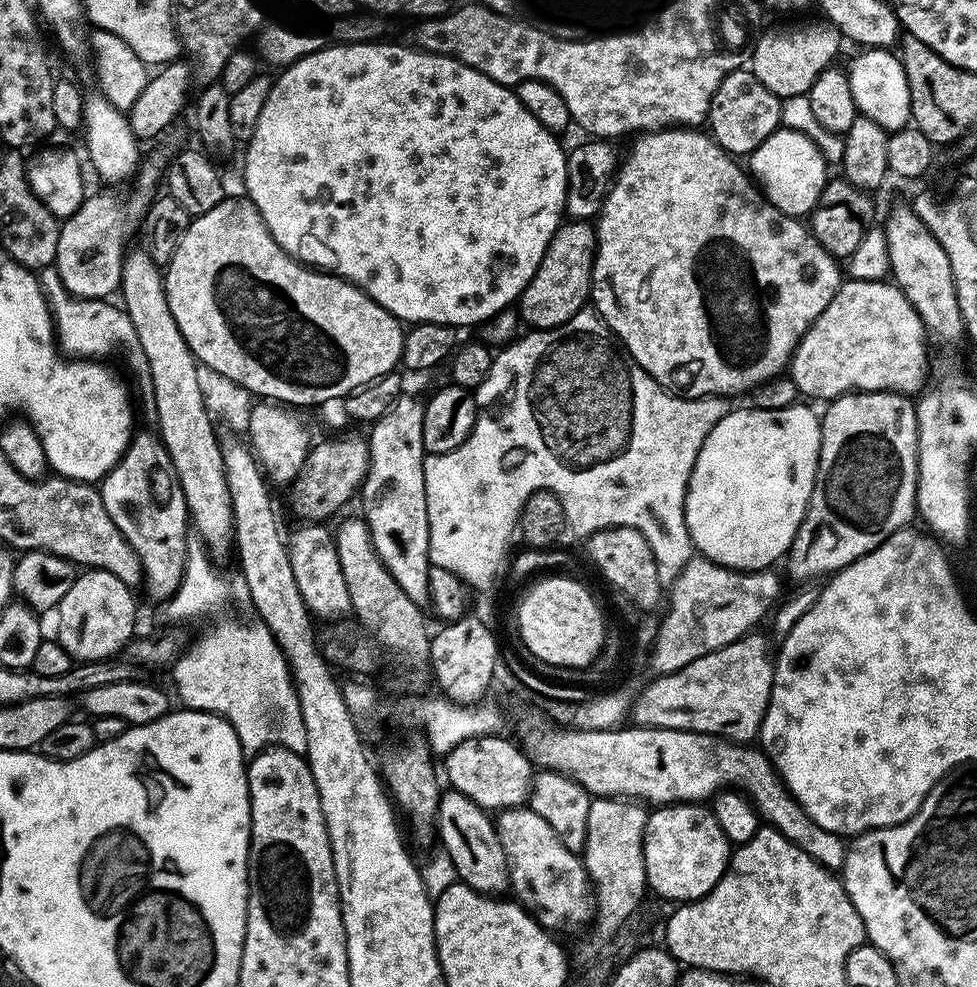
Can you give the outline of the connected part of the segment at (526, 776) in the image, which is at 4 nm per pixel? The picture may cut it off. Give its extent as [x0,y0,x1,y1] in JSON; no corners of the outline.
[442,734,534,810]

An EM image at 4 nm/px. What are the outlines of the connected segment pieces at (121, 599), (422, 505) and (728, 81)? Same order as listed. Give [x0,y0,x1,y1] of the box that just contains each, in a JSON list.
[[55,568,136,662],[358,394,430,606],[707,70,782,158]]

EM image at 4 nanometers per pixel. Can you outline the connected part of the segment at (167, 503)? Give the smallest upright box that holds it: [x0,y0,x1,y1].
[99,431,190,602]

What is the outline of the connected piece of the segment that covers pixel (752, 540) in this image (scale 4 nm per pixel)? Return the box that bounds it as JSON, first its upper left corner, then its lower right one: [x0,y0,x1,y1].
[684,402,821,572]

